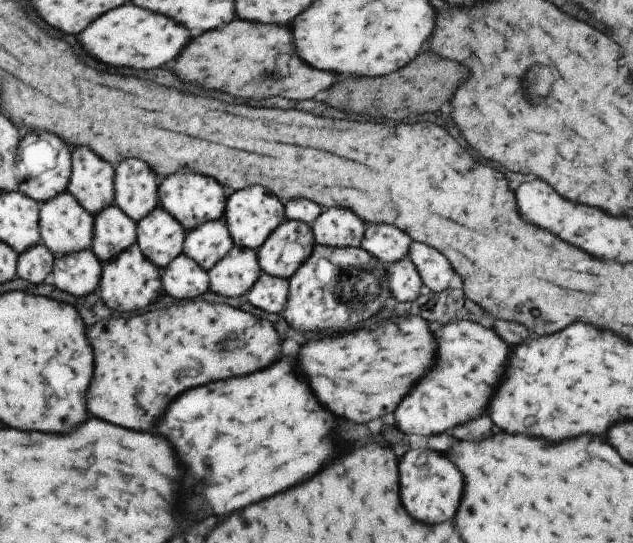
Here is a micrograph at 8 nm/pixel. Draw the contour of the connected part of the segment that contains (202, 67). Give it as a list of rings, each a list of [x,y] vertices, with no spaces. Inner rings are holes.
[[[235,18],[227,30],[209,30],[193,38],[173,64],[173,74],[179,80],[199,84],[207,90],[227,92],[235,98],[263,100],[283,96],[291,100],[307,100],[333,84],[333,74],[319,72],[307,66],[293,50],[291,30],[275,24],[259,24]],[[287,62],[287,76],[285,76]]]

